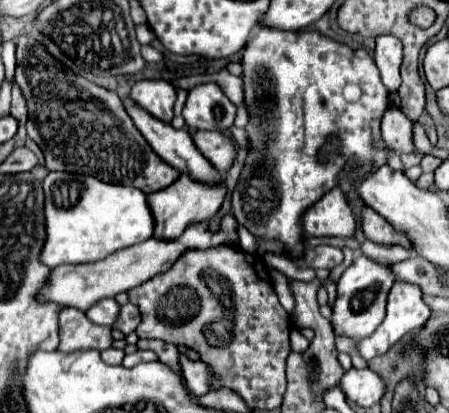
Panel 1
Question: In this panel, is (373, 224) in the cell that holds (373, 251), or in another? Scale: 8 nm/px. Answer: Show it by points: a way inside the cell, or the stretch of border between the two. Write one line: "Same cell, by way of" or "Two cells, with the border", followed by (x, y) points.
Two cells, with the border (367, 240), (382, 246), (402, 246), (413, 253)

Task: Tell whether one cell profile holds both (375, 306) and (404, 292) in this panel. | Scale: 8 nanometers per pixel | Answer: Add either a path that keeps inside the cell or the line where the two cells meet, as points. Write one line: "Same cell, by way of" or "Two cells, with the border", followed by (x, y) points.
Two cells, with the border (357, 342), (366, 338), (366, 336), (371, 336), (385, 320), (388, 294), (396, 282)

